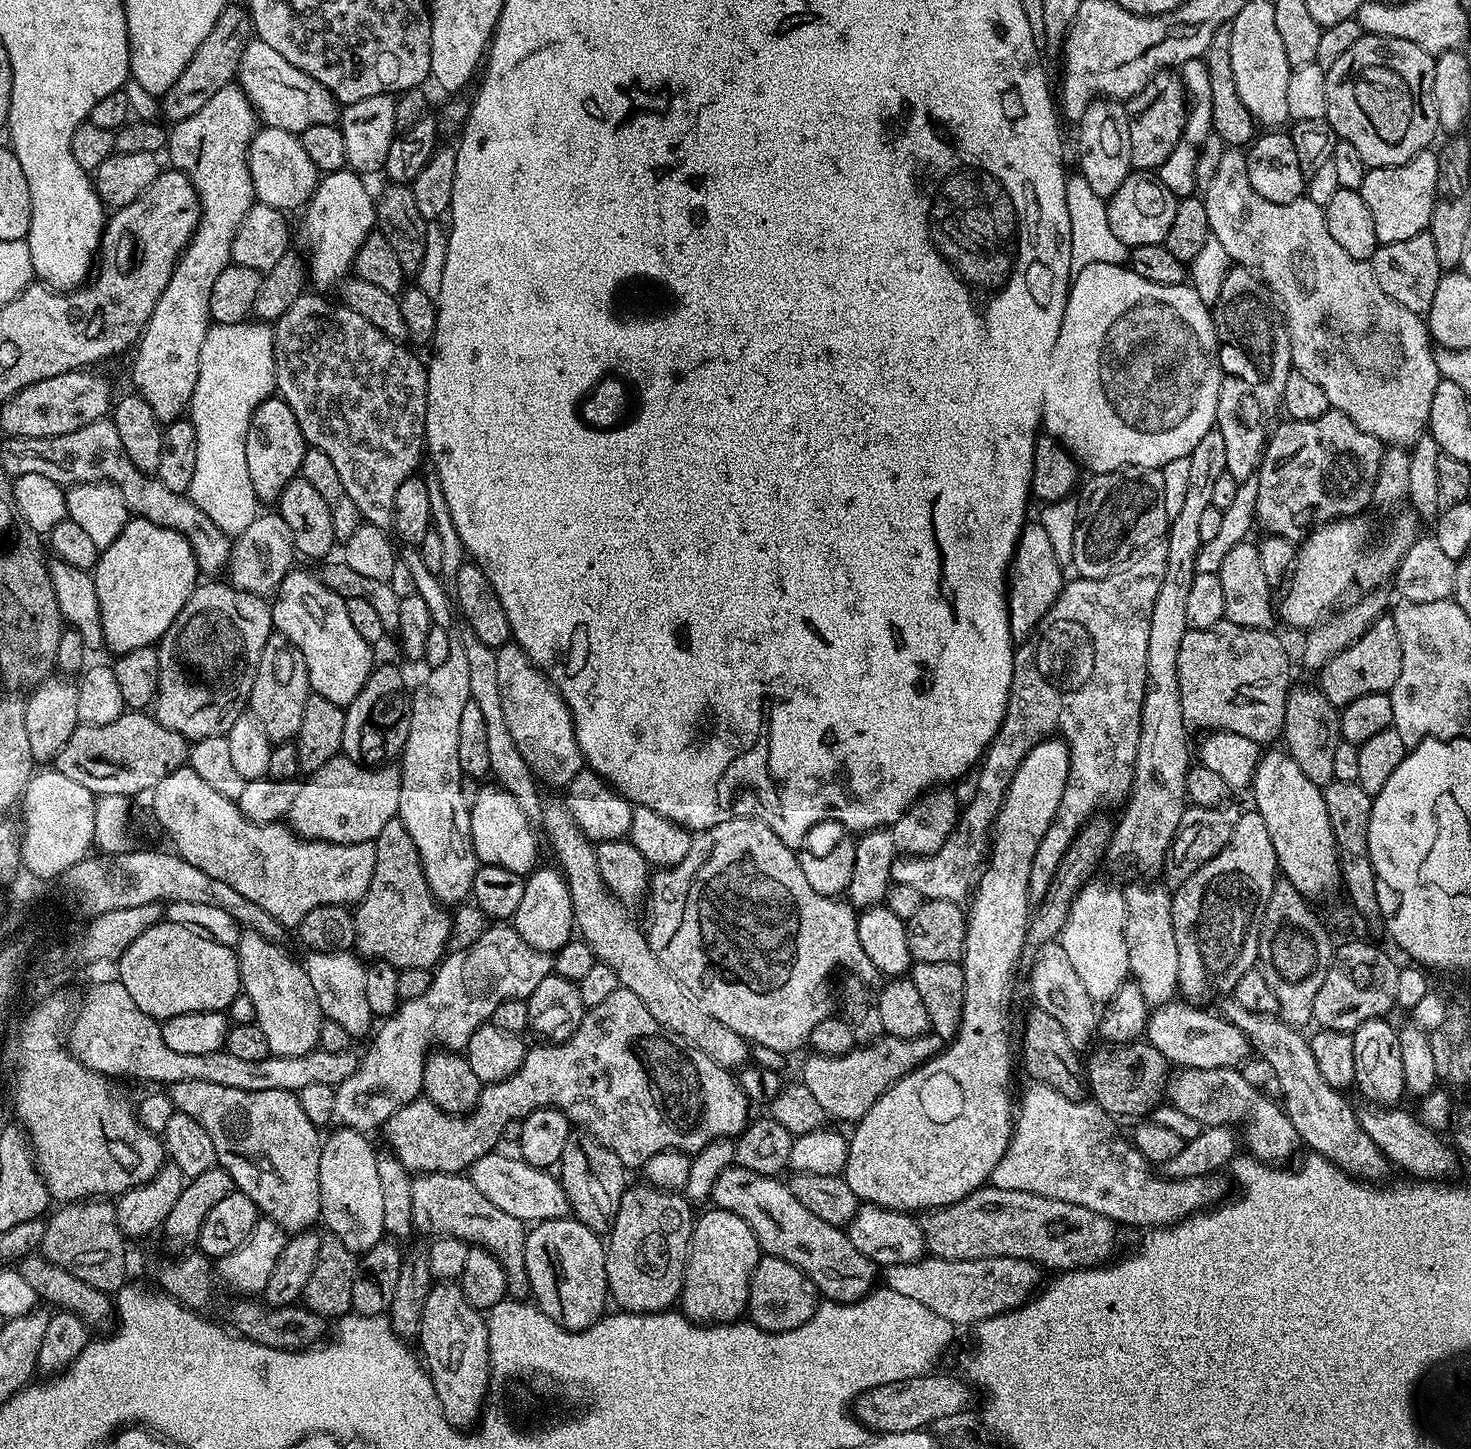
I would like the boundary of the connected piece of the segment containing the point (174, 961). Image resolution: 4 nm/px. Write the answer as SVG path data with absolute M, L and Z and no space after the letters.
M161 922L150 926L146 934L138 934L138 938L134 938L134 942L130 942L130 946L126 946L126 950L120 955L118 967L119 982L126 986L130 998L134 998L134 1003L141 1010L146 1010L146 1014L161 1022L178 1014L224 1012L230 1006L230 1002L234 1002L234 998L242 992L235 947L211 940L203 932L197 932L195 928L187 928L181 924Z

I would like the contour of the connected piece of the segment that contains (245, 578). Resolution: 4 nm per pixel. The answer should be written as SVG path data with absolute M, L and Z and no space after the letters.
M261 511L254 518L254 522L250 522L250 527L235 537L230 561L231 587L238 588L241 592L249 592L251 596L271 597L284 580L284 575L293 571L292 556L294 557L294 549L290 526L286 526L279 511Z

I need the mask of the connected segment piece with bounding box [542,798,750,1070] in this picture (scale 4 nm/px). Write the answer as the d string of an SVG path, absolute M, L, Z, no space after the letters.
M556 798L545 803L543 828L552 842L552 848L560 862L559 871L570 890L575 931L579 939L588 943L590 950L594 950L597 961L610 966L610 970L618 974L620 987L635 994L642 1006L646 1006L646 1010L654 1014L654 1022L661 1024L665 1032L683 1043L691 1044L719 1068L736 1070L747 1065L750 1060L748 1041L734 1034L730 1026L722 1026L722 1022L718 1022L714 1014L706 1011L698 998L694 998L694 994L690 994L690 990L686 990L686 986L682 986L682 982L678 982L678 978L674 978L674 974L670 974L670 970L666 970L666 966L658 962L654 950L650 950L648 945L645 929L641 925L639 928L635 918L628 913L629 905L619 900L608 889L606 882L602 882L602 874L598 874L596 845L576 829L576 823L570 818L570 810L563 799Z

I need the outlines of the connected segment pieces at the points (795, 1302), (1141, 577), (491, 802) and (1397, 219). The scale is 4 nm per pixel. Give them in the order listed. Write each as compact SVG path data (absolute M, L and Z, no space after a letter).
M761 1255L758 1266L748 1283L748 1306L746 1316L763 1332L785 1332L802 1326L814 1314L818 1303L816 1287L790 1262L777 1256Z
M1157 542L1113 576L1101 580L1072 578L1065 583L1060 597L1054 602L1046 618L1042 618L1036 631L1015 649L1014 674L1006 714L1002 718L998 734L994 734L979 765L981 777L974 802L961 811L956 829L950 834L950 838L946 838L946 842L942 842L942 850L929 856L897 858L892 863L892 884L914 886L914 890L918 890L918 894L922 894L925 900L949 900L963 905L971 897L974 885L985 867L996 816L1004 804L1004 795L1008 792L1018 766L1022 766L1026 754L1030 754L1035 744L1041 744L1053 734L1059 734L1068 746L1070 774L1066 778L1062 802L1034 854L1034 866L1030 870L1028 883L1028 894L1033 901L1038 902L1046 894L1054 878L1054 870L1058 870L1058 862L1062 862L1079 828L1087 820L1091 820L1094 814L1099 813L1103 804L1119 805L1127 801L1132 791L1138 754L1150 614L1154 610L1154 598L1158 598L1158 588L1162 586L1166 574L1167 553L1167 543Z
M499 786L481 787L477 801L470 810L470 838L474 842L476 859L480 864L502 866L514 874L527 877L537 867L536 830L522 814L514 794Z
M1425 150L1402 166L1369 168L1364 175L1358 191L1370 210L1370 218L1374 218L1374 234L1380 244L1402 242L1427 229L1436 201L1439 161L1435 151Z

